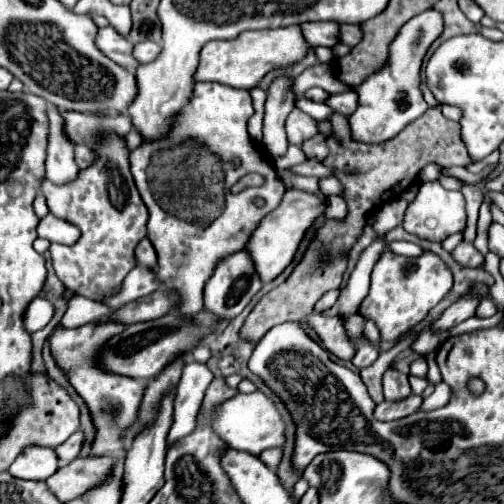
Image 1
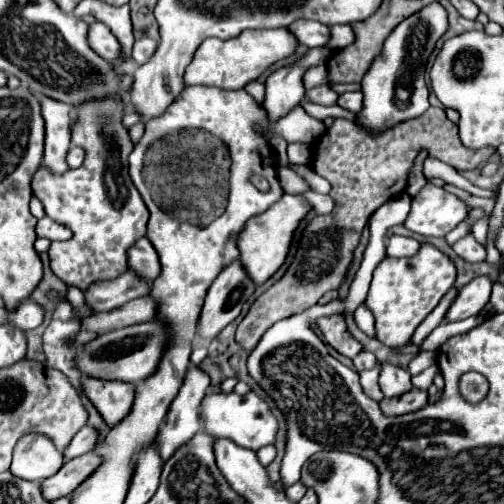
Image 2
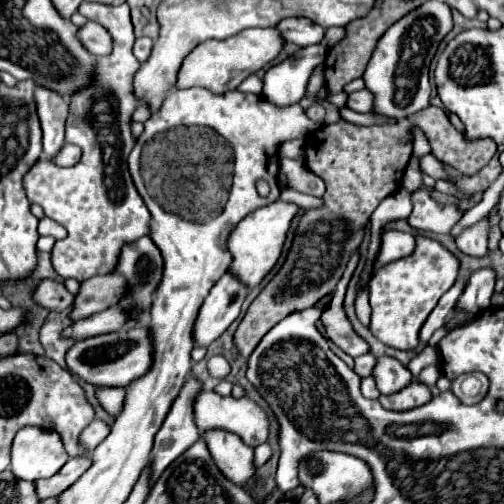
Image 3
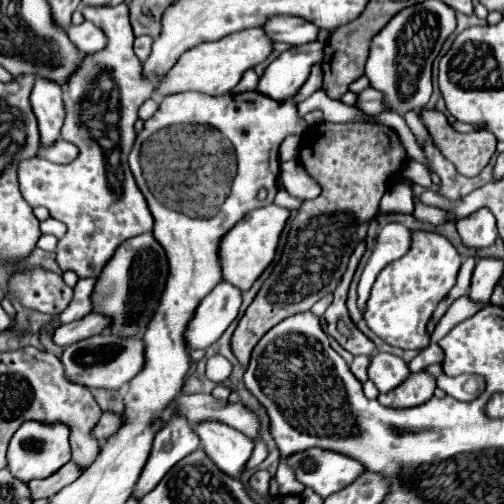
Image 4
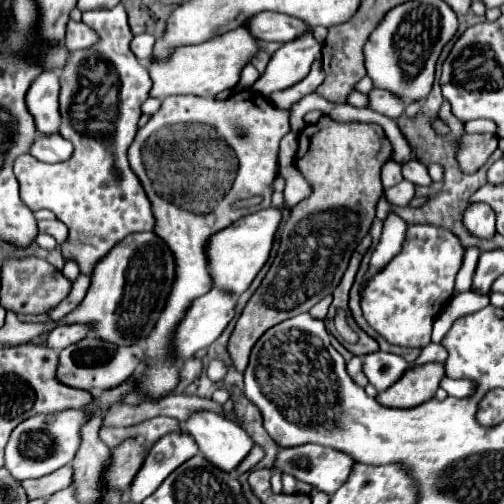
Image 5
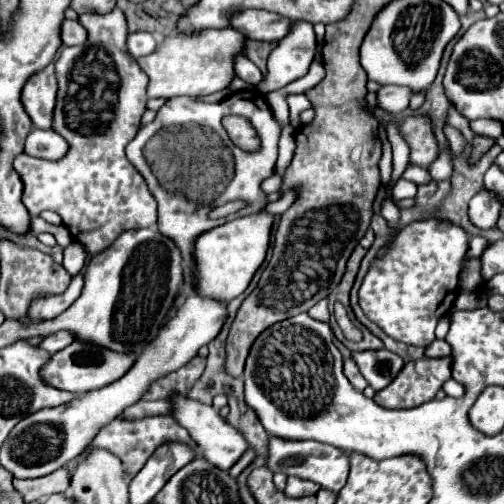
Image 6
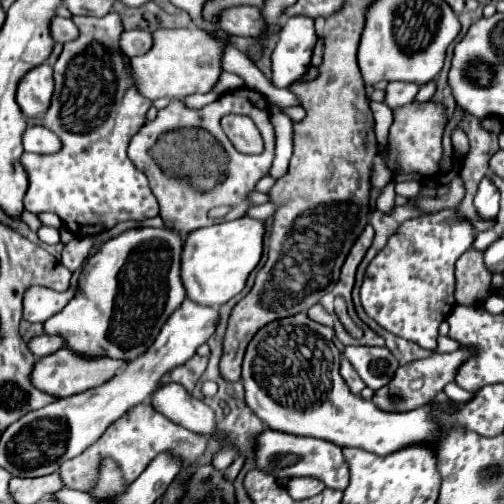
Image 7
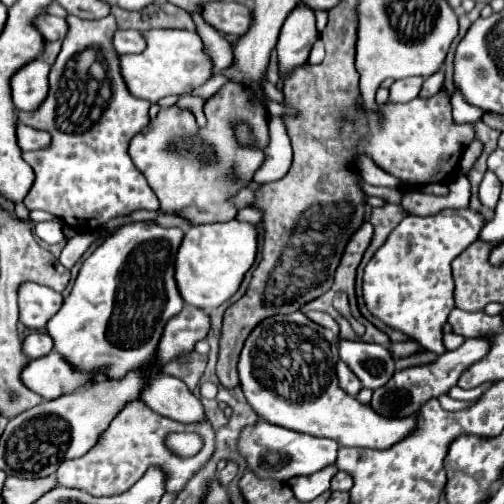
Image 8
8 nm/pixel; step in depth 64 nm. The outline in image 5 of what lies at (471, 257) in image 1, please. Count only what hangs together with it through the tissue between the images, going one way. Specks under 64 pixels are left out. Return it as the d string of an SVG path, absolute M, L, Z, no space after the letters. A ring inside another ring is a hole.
M472 202L466 212L464 212L464 226L474 234L474 236L480 236L480 238L492 238L496 228L494 228L494 222L496 222L496 214L494 210L484 204L484 202Z

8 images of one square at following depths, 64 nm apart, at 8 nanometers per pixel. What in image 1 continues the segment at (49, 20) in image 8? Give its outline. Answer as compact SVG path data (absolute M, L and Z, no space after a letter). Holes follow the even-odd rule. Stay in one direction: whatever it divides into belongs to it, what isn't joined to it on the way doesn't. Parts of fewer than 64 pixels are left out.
M112 26L106 28L98 28L96 34L96 46L100 52L104 52L104 56L108 56L110 60L114 60L120 66L138 66L134 56L132 56L132 42L124 40Z

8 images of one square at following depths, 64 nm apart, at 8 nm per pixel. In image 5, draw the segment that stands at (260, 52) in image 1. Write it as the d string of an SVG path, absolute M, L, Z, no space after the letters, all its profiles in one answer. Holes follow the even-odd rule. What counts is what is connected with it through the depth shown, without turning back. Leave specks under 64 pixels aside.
M246 28L228 30L226 34L214 36L202 44L178 46L168 58L150 58L146 62L148 74L152 78L150 96L166 98L174 94L194 94L214 98L222 90L232 90L238 84L240 70L250 62L256 54L258 44Z

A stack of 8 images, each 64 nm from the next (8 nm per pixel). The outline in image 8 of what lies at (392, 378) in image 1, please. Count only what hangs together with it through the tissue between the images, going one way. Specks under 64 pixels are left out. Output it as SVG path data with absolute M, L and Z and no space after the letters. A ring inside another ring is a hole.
M340 340L340 360L360 378L364 388L376 390L384 386L394 374L394 360L388 348L380 344L368 344L362 340Z

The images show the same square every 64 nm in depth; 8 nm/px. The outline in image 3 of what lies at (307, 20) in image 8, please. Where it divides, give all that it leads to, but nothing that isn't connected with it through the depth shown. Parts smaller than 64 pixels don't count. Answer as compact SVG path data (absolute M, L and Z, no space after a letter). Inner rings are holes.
M314 44L300 48L290 58L274 64L264 74L264 88L262 96L274 102L276 106L296 104L306 96L306 84L312 70L322 64L326 58L326 46Z

